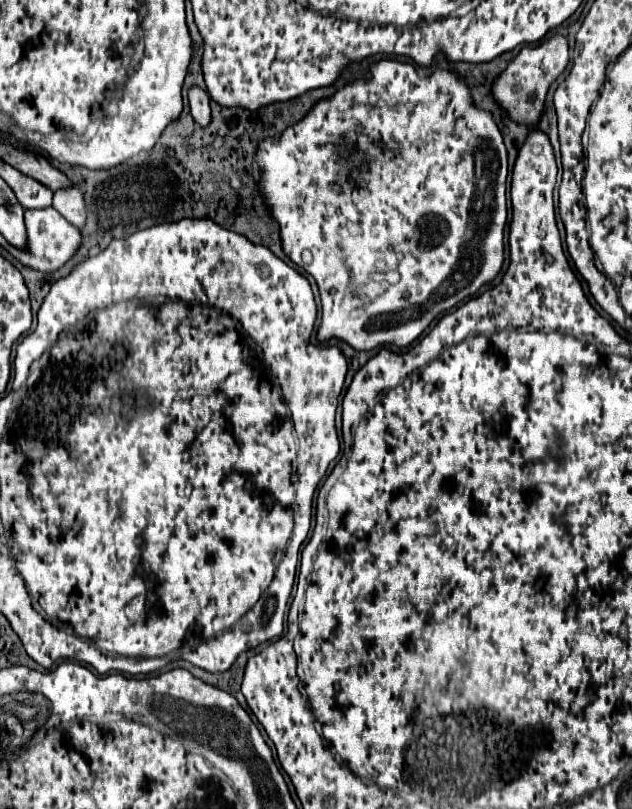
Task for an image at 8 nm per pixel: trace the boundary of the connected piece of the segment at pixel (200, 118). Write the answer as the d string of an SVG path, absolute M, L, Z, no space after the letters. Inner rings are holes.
M191 87L189 91L189 105L191 105L191 115L199 127L207 127L211 121L211 98L199 87Z

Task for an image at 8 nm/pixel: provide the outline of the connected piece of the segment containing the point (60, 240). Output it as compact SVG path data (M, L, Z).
M53 207L25 211L25 223L29 229L29 251L11 249L11 253L17 261L21 261L29 269L35 269L41 273L53 273L59 267L63 267L81 247L81 241L83 241L81 231L69 225L69 221L65 221L65 217L61 217L61 213L57 213Z

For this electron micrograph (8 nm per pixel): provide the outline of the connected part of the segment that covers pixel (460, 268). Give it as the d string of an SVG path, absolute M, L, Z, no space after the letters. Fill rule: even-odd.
M381 59L381 61L373 63L369 67L369 73L371 73L369 79L357 79L353 83L347 83L333 97L317 101L311 107L311 111L299 123L289 125L281 133L281 137L263 137L257 145L255 159L253 159L257 169L259 169L257 189L263 197L263 203L267 207L269 215L279 223L283 253L295 265L299 265L309 275L313 275L313 279L319 285L323 319L321 319L321 325L317 329L317 341L325 343L325 341L331 341L331 339L339 339L339 341L349 343L357 351L371 351L375 347L389 345L389 343L397 345L397 347L411 345L441 313L449 311L459 301L475 295L483 285L491 283L499 275L499 271L503 267L503 261L505 261L505 257L503 257L503 235L505 235L505 223L507 223L507 205L505 205L507 149L503 145L503 135L501 135L497 123L493 121L491 111L479 109L473 103L471 89L465 83L465 79L459 73L445 71L445 69L437 69L429 77L419 79L413 65L397 61L397 59ZM359 127L367 129L367 133L363 131L361 135L357 135ZM353 137L359 143L357 145L357 149L359 149L357 155L361 155L361 151L367 151L367 155L373 157L377 161L377 165L375 165L375 161L369 161L365 165L355 163L353 167L337 167L341 163L341 159L347 159L347 153L339 147L339 143L343 139L353 141ZM305 253L311 253L311 261L303 261ZM377 259L385 259L389 271L399 271L401 273L401 279L399 279L397 285L389 285L387 281L371 279L371 275L377 271L375 269Z

